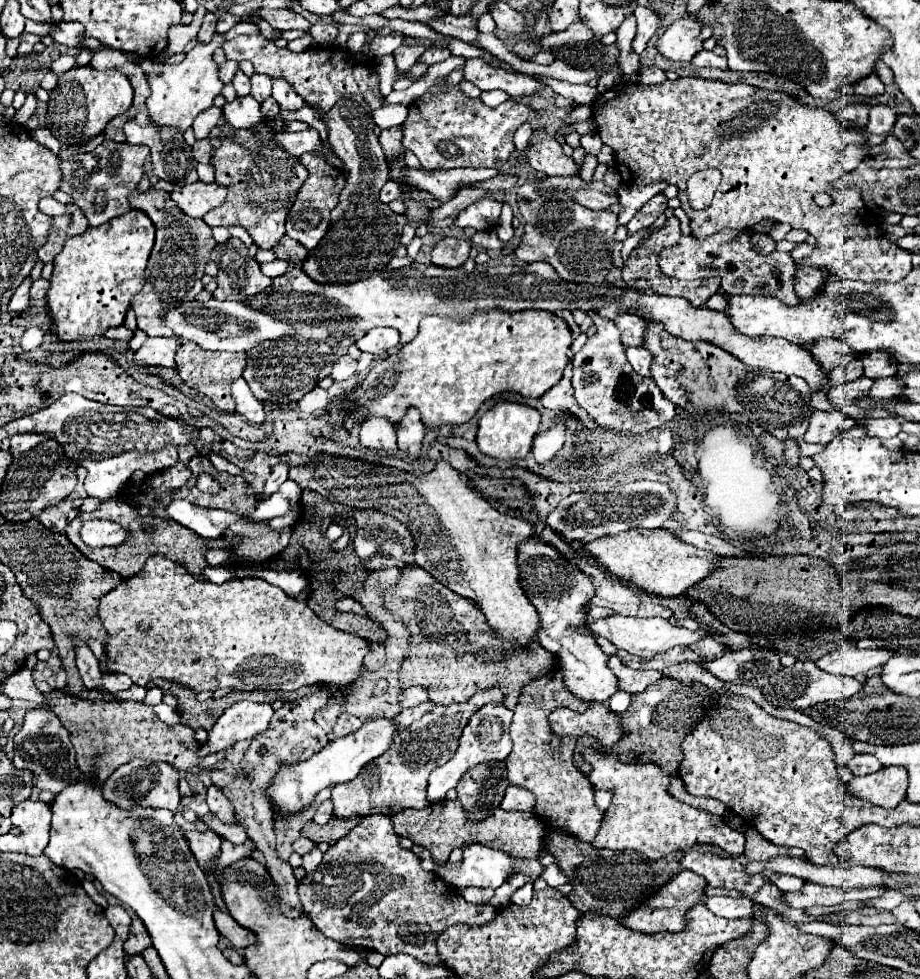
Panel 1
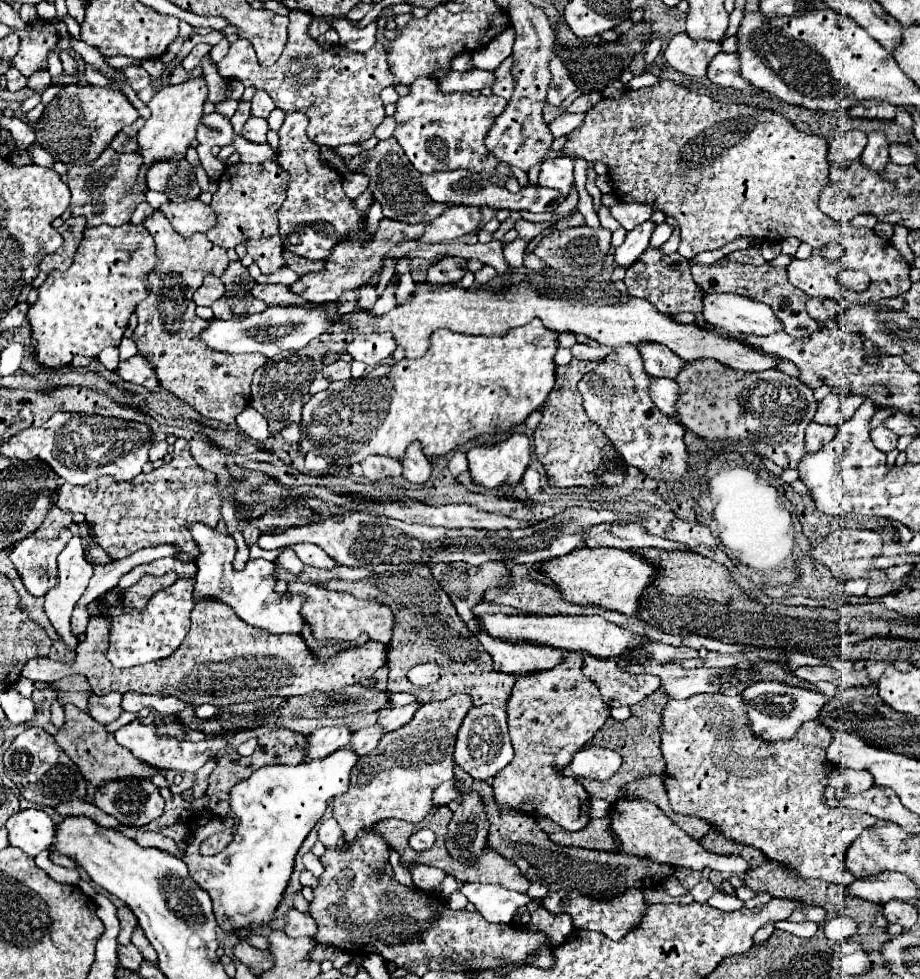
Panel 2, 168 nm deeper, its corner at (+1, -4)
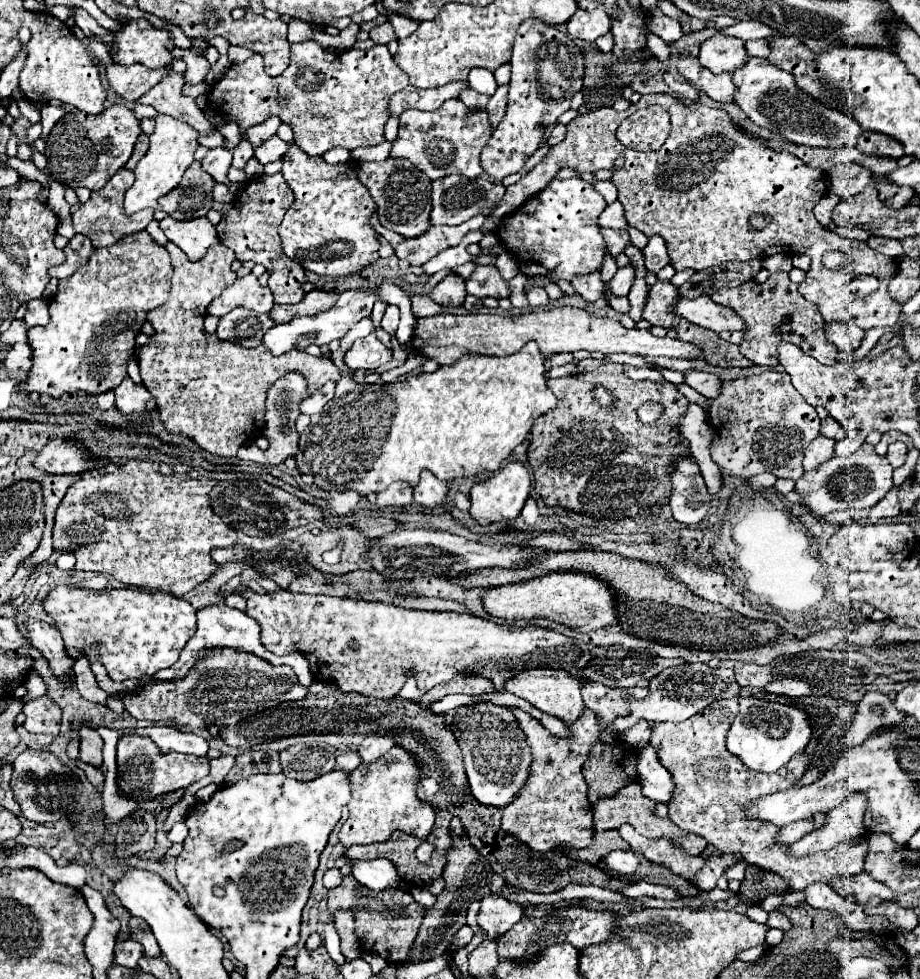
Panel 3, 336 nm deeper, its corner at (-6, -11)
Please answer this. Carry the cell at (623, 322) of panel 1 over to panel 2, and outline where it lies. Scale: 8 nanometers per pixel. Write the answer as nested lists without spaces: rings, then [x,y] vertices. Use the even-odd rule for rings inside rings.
[[[639,344],[637,346],[645,364],[645,370],[651,376],[669,376],[675,378],[679,370],[683,370],[683,364],[687,364],[685,360],[679,360],[679,356],[675,356],[671,350],[663,348],[661,344]]]

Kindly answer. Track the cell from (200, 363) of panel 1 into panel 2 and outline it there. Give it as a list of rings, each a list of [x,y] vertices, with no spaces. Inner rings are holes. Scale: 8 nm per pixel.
[[[155,210],[143,226],[153,234],[157,244],[159,262],[149,276],[151,292],[149,296],[137,304],[139,326],[133,332],[133,342],[137,352],[145,356],[157,374],[159,384],[197,410],[201,416],[209,420],[217,420],[225,426],[233,426],[239,412],[249,406],[251,400],[251,376],[257,368],[267,362],[263,354],[225,354],[207,348],[203,340],[199,340],[199,332],[207,328],[207,320],[195,316],[195,304],[191,302],[193,292],[203,284],[205,274],[221,276],[229,264],[227,250],[215,246],[207,240],[205,234],[195,234],[189,240],[183,240],[165,220],[165,216]]]

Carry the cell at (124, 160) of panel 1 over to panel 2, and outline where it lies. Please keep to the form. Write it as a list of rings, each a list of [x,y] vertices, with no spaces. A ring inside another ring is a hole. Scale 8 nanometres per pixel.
[[[107,148],[95,162],[87,166],[71,166],[67,174],[67,184],[71,190],[69,212],[71,216],[85,216],[87,226],[123,226],[131,222],[131,214],[135,212],[137,204],[145,202],[145,194],[129,194],[127,190],[133,188],[135,176],[139,172],[141,158],[137,152],[133,154],[119,154],[113,148]]]

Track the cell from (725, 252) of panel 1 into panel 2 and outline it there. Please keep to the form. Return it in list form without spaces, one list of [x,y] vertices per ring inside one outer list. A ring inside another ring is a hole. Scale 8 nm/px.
[[[719,262],[719,264],[709,264],[709,266],[703,266],[703,264],[691,266],[691,274],[693,274],[695,284],[703,292],[731,292],[731,294],[739,294],[739,296],[769,304],[771,310],[775,312],[775,316],[779,316],[783,330],[791,336],[811,336],[821,330],[821,326],[815,320],[811,320],[807,314],[805,304],[807,304],[809,296],[789,284],[785,268],[743,266],[737,262]]]

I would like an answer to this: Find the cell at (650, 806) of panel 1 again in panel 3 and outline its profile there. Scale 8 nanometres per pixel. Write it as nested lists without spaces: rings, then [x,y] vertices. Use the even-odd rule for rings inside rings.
[[[626,823],[620,829],[622,839],[630,845],[630,849],[634,853],[642,853],[648,861],[666,865],[670,871],[674,871],[676,875],[692,881],[696,877],[696,873],[704,867],[704,859],[702,855],[686,855],[686,851],[682,847],[678,847],[672,839],[668,837],[660,837],[660,839],[648,839],[640,833],[636,833],[636,829]]]

